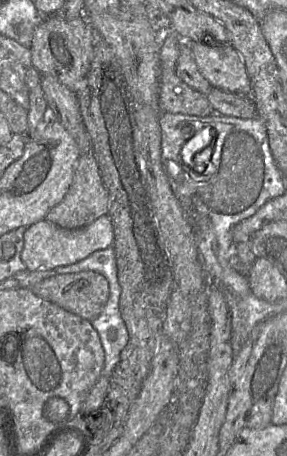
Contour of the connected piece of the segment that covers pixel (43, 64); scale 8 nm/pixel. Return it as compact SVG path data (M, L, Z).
M60 16L45 17L34 31L30 52L32 66L40 74L52 74L62 84L77 93L84 87L94 56L95 33L91 25L82 16L66 20Z

